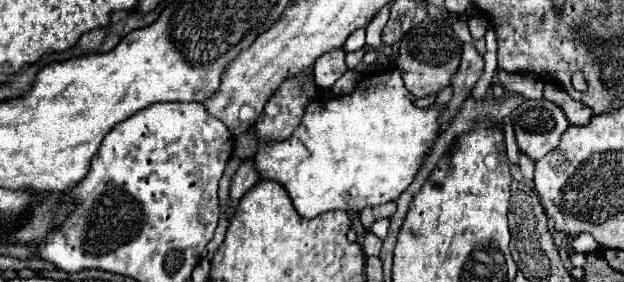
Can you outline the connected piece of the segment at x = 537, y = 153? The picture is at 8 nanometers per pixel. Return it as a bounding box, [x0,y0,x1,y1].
[511,99,569,161]

